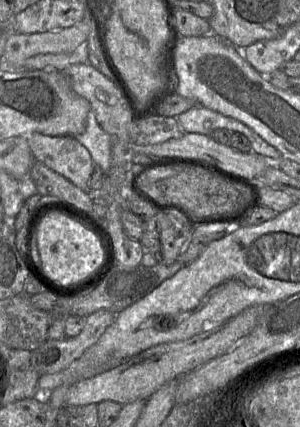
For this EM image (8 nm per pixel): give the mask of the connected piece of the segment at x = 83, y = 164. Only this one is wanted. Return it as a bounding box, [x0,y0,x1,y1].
[21,133,93,191]

